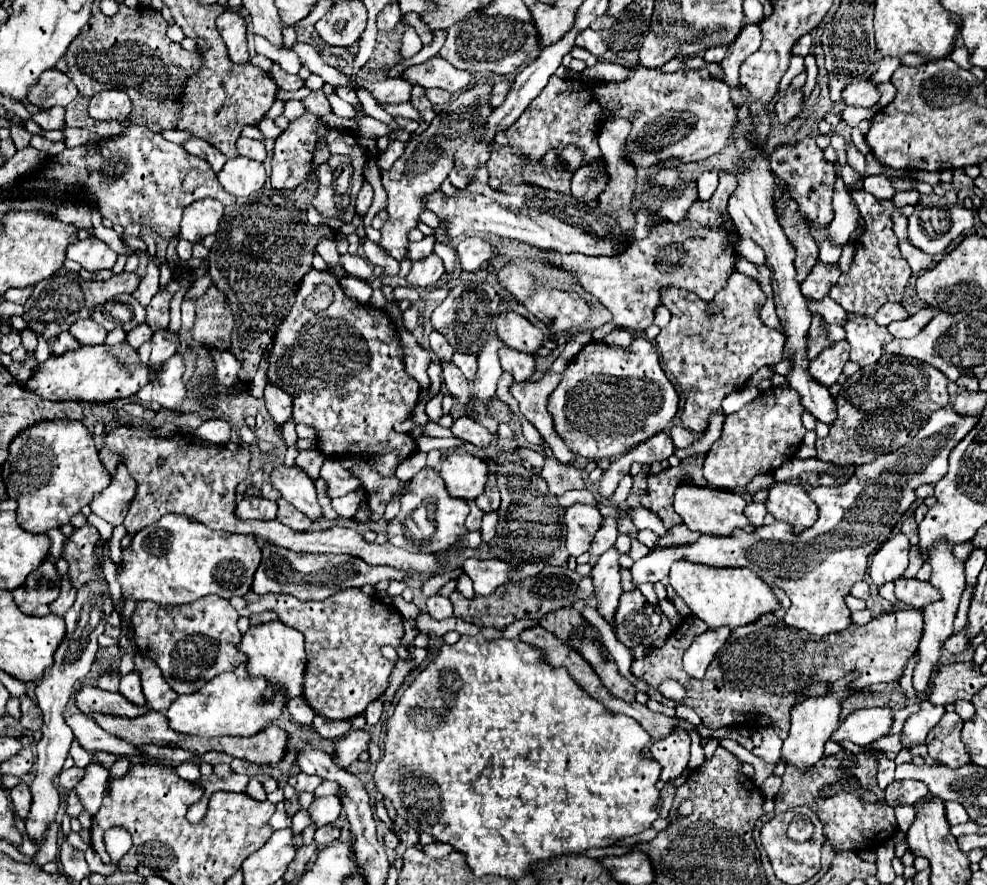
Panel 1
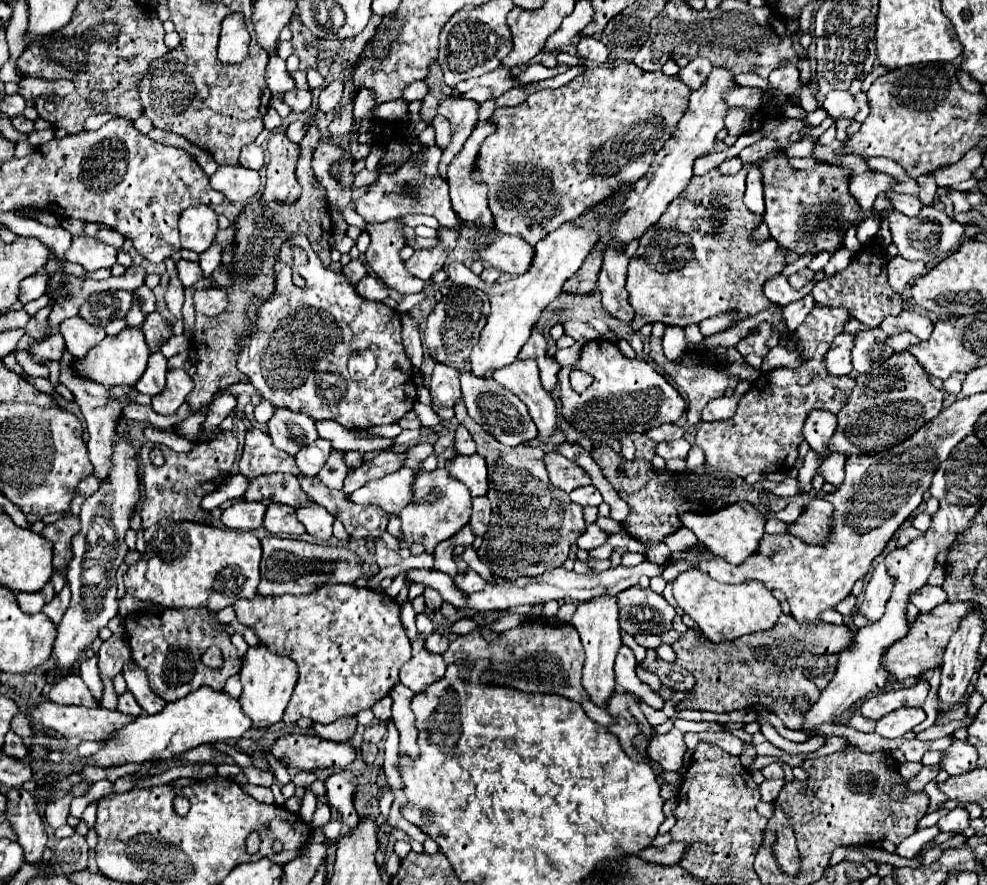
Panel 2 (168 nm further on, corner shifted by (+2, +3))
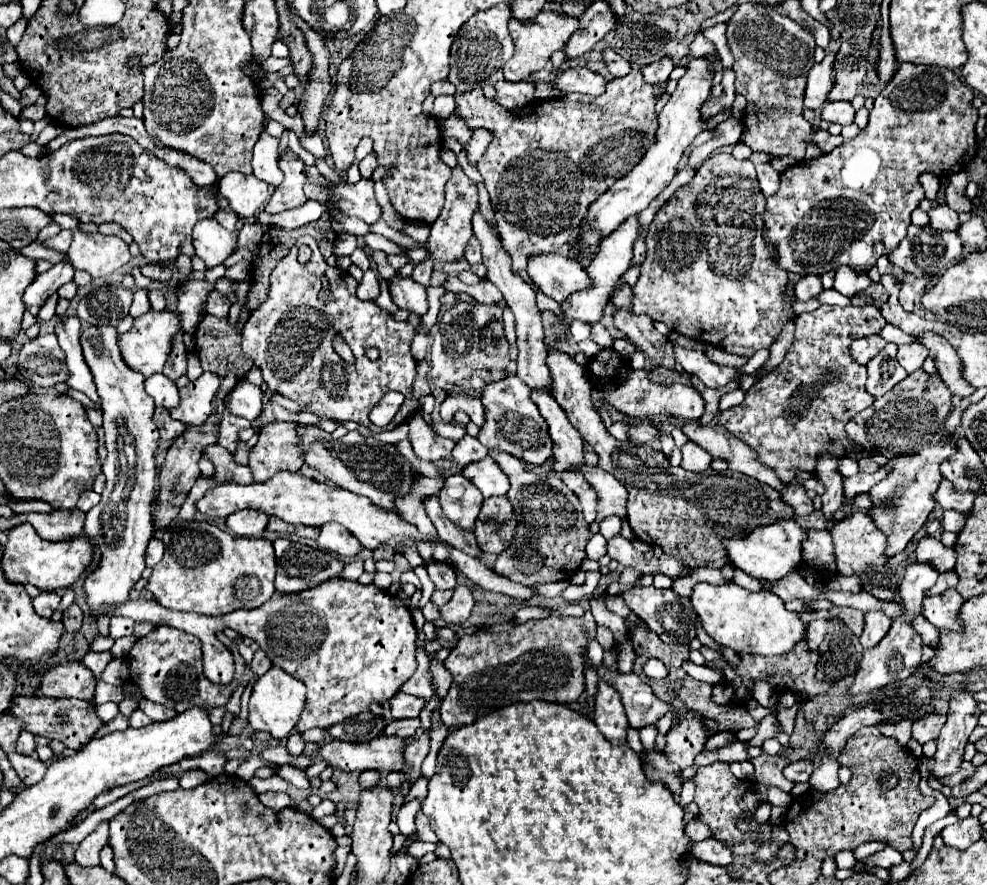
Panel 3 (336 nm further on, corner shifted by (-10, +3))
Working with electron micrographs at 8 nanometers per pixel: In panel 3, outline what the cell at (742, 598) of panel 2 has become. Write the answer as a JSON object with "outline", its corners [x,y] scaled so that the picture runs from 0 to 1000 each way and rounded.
{"outline":[[[746,659],[740,661],[703,661],[701,670],[703,690],[709,695],[709,704],[715,715],[732,731],[738,731],[746,738],[768,738],[768,740],[794,740],[806,731],[809,724],[817,718],[815,702],[796,690],[790,675],[782,670],[760,670]]]}

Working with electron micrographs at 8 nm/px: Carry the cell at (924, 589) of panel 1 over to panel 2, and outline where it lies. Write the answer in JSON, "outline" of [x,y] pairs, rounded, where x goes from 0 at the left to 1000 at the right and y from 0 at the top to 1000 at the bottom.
{"outline":[[[936,661],[930,668],[924,670],[922,679],[932,688],[932,693],[940,693],[944,690],[948,684],[958,679],[958,668],[954,663],[944,663],[944,661]]]}

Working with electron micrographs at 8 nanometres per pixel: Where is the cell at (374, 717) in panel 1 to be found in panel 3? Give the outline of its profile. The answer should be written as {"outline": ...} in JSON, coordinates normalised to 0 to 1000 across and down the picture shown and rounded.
{"outline":[[[401,783],[395,790],[395,799],[397,799],[397,810],[399,812],[411,812],[411,810],[424,810],[426,803],[430,801],[432,792],[426,788],[417,788],[417,785],[409,785],[409,783]]]}

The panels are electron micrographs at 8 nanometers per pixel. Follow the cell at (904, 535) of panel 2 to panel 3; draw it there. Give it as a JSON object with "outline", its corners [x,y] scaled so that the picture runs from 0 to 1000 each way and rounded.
{"outline":[[[936,607],[928,618],[928,629],[932,636],[942,636],[950,647],[963,645],[969,638],[969,623],[956,618],[948,607]]]}

